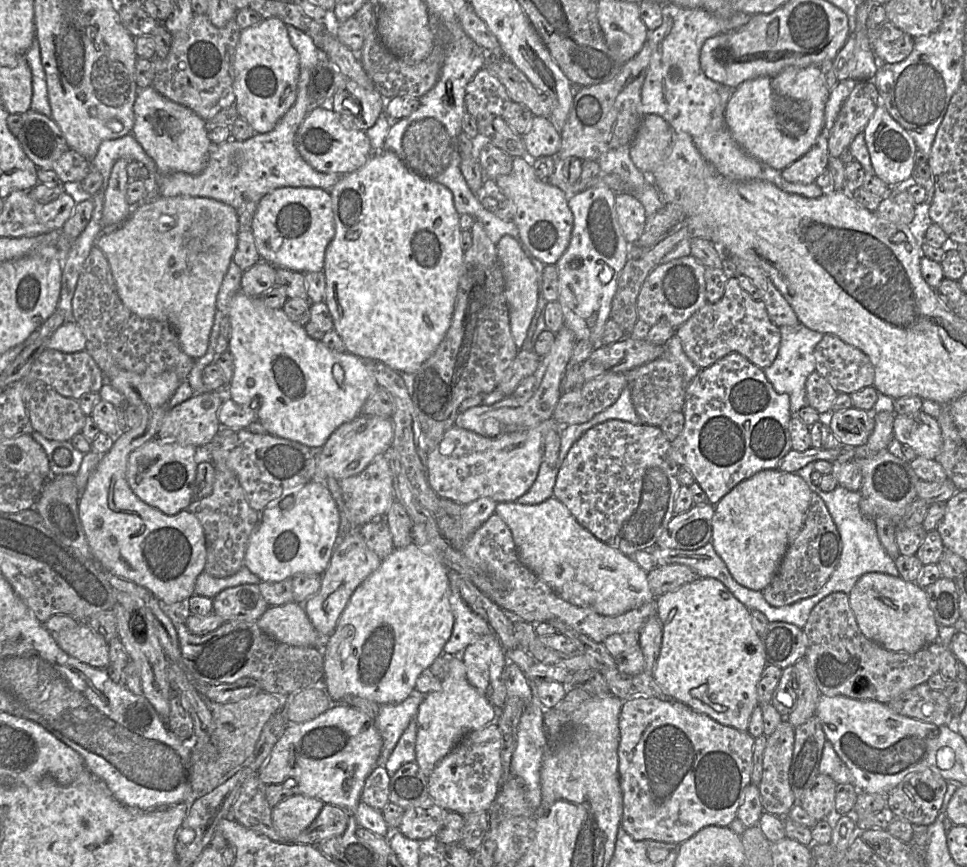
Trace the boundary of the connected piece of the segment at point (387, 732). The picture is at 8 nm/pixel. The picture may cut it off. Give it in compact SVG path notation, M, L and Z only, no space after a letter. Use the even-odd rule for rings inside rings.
M415 691L399 704L380 705L375 725L383 739L383 746L377 765L385 765L409 723L416 718L424 696Z

